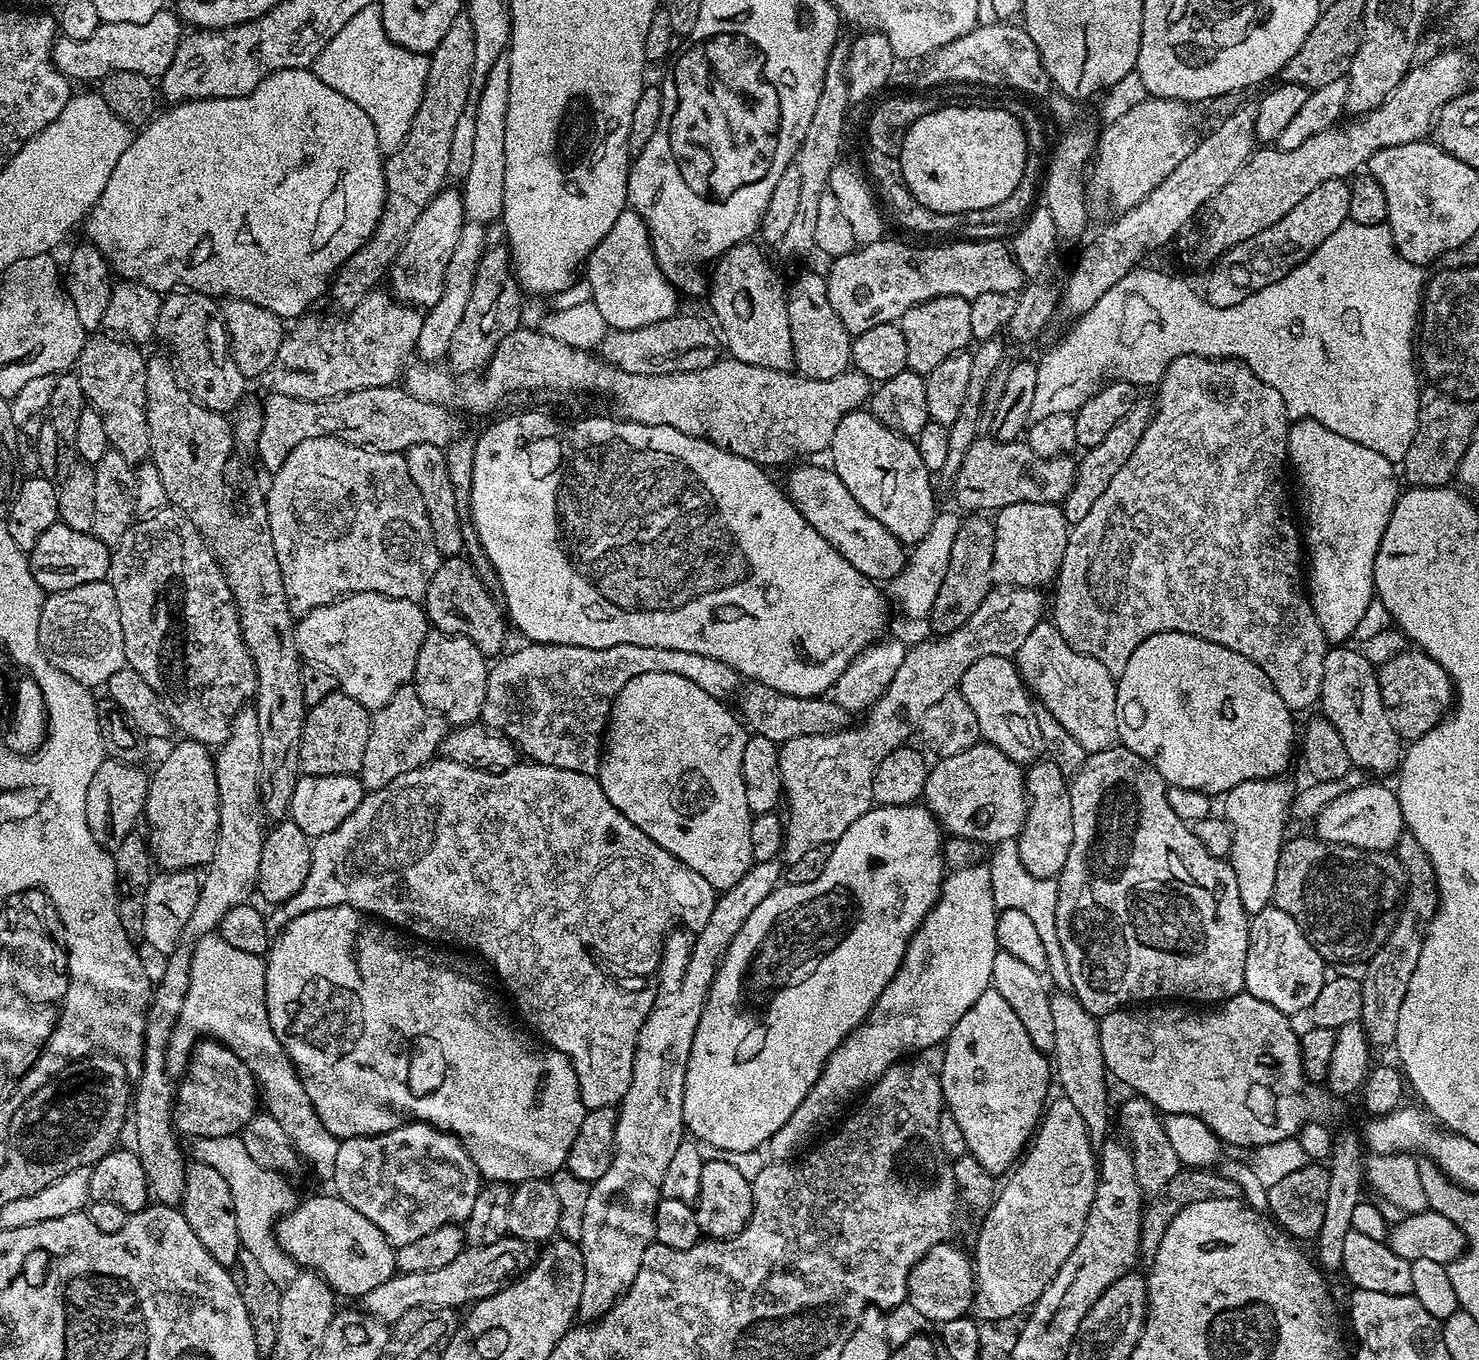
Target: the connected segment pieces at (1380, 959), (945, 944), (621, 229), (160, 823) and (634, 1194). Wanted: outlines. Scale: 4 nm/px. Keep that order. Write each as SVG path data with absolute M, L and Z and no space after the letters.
M1404 831L1398 838L1394 854L1406 870L1408 883L1404 890L1404 902L1400 905L1400 915L1390 930L1390 938L1366 961L1366 976L1360 982L1362 990L1362 1014L1359 1021L1366 1030L1366 1038L1373 1049L1391 1049L1398 1034L1398 1013L1402 1010L1402 1001L1406 990L1410 990L1410 978L1418 966L1418 957L1422 955L1422 942L1428 932L1428 926L1436 916L1440 906L1440 887L1436 885L1434 866L1418 843L1418 838L1410 831Z
M987 863L967 864L945 875L936 905L910 938L894 978L890 978L868 1017L829 1054L806 1098L782 1130L768 1140L766 1152L773 1161L788 1162L799 1157L821 1135L820 1127L834 1119L851 1096L859 1097L879 1082L892 1064L911 1057L911 1052L924 1052L947 1041L962 1014L991 985L998 951L997 911Z
M626 210L618 214L618 222L614 222L610 234L588 255L586 272L587 268L590 299L602 310L609 329L634 330L677 315L678 293L658 266L648 227L638 213Z
M187 738L181 739L181 744L176 744L168 753L164 756L164 761L156 768L156 773L151 773L148 781L148 797L144 803L143 819L148 820L149 832L146 832L146 839L148 846L152 850L153 861L161 869L178 872L181 870L200 870L214 858L214 846L216 845L216 839L218 838L218 830L220 829L220 799L218 798L218 782L216 781L216 765L214 763L213 753L210 751L209 745L199 744L197 740L190 740Z
M774 859L770 862L753 863L752 868L742 878L738 878L738 882L734 882L734 886L723 889L716 897L716 905L710 914L710 922L706 922L706 926L702 926L702 930L695 933L692 953L686 962L679 991L672 992L668 1000L657 999L648 1011L648 1017L642 1022L634 1050L632 1081L616 1108L612 1161L606 1166L606 1172L602 1174L602 1178L591 1181L586 1198L586 1214L582 1214L582 1234L578 1241L584 1263L582 1296L578 1313L581 1321L599 1320L616 1305L616 1301L634 1282L638 1274L638 1266L642 1266L642 1254L655 1241L654 1214L662 1199L660 1195L662 1174L666 1174L666 1166L674 1150L678 1150L678 1146L686 1139L682 1114L686 1062L690 1056L694 1030L698 1028L698 1018L702 1016L704 1003L708 997L708 987L712 985L716 965L720 963L721 956L726 954L742 922L746 922L746 918L750 918L750 913L754 911L754 906L758 906L758 902L766 899L766 894L779 888L781 883L782 864L779 859Z

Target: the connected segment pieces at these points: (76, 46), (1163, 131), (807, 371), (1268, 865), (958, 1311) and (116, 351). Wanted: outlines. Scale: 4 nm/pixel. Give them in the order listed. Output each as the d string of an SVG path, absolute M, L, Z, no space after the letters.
M175 11L154 14L150 22L101 22L90 38L66 38L57 35L52 45L52 61L56 69L69 81L93 80L99 82L115 72L129 72L159 78L174 62L174 54L182 39L182 21Z
M1147 98L1109 123L1105 132L1099 133L1094 163L1090 168L1091 195L1108 196L1120 214L1145 200L1168 177L1170 170L1178 167L1182 158L1196 148L1198 135L1192 108L1191 103L1183 100Z
M800 272L786 292L790 314L790 342L795 371L811 380L838 378L849 371L852 362L853 337L842 326L842 318L834 314L830 306L830 294L826 294L826 279L816 272Z
M1288 778L1238 782L1238 786L1223 793L1222 816L1232 829L1232 849L1226 859L1234 870L1234 878L1238 878L1238 898L1242 898L1242 906L1249 917L1272 904L1280 848L1286 839L1284 827L1290 824L1293 795L1294 787Z
M945 1242L934 1246L916 1263L908 1275L907 1303L922 1314L925 1322L934 1322L939 1326L950 1322L950 1318L962 1318L969 1315L972 1308L972 1295L977 1295L974 1264L960 1248L955 1248L955 1243Z
M92 334L85 339L82 354L74 371L82 382L84 399L102 418L108 447L122 454L133 466L149 459L150 430L146 422L146 366L145 353L132 341L115 334Z

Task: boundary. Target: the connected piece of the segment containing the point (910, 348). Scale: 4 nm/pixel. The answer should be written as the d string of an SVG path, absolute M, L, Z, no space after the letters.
M939 296L916 304L898 321L906 338L906 358L911 371L927 374L950 354L965 351L973 343L970 330L972 301L961 296Z

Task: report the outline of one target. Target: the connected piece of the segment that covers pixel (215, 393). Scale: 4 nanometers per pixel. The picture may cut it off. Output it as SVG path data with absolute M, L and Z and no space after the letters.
M187 290L167 293L160 302L156 336L169 348L167 351L174 357L187 387L201 404L225 414L231 413L231 408L241 407L239 404L244 396L246 377L234 362L224 314L213 297Z

